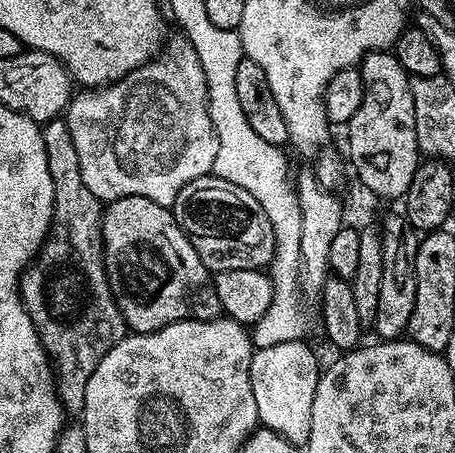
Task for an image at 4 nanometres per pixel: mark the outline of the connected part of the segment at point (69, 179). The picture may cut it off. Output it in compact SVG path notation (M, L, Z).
M64 118L47 121L42 131L46 142L46 162L50 162L50 178L54 178L54 214L43 246L21 275L20 298L34 322L44 353L48 355L52 365L61 404L68 410L80 410L84 406L86 382L90 382L90 374L94 374L98 362L102 362L105 354L119 340L124 339L126 325L112 297L108 275L104 269L104 239L100 229L102 202L94 194L90 194L86 182L82 182L78 150L74 150L74 138L70 138L68 121Z

